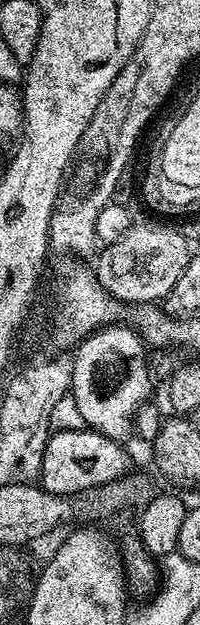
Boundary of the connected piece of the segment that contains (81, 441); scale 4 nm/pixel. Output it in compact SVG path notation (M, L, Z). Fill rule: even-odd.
M87 428L82 430L58 430L49 437L46 452L42 460L39 481L43 489L52 494L77 494L80 490L89 490L95 486L102 486L107 482L118 480L123 474L129 473L130 459L127 449L117 439L107 438L96 430Z

